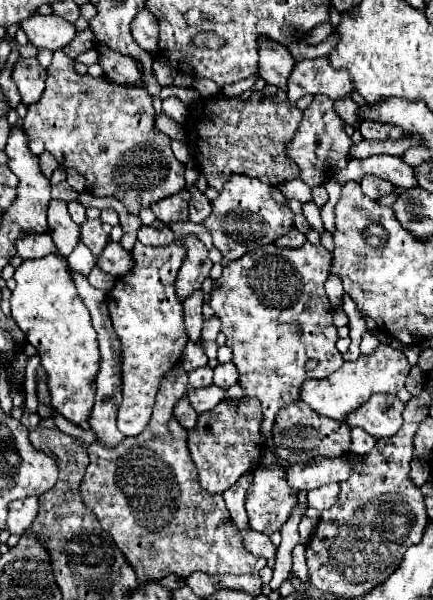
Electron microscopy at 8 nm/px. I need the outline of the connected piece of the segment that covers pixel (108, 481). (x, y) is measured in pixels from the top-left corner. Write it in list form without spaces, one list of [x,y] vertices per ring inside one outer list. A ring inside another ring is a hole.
[[[177,365],[173,373],[169,371],[169,375],[165,375],[165,379],[161,381],[153,417],[149,421],[149,427],[145,427],[141,435],[127,437],[117,449],[107,449],[97,441],[87,449],[89,465],[81,481],[83,503],[97,515],[101,527],[111,533],[125,559],[135,567],[141,583],[159,581],[169,573],[179,577],[189,577],[193,571],[211,575],[259,573],[267,563],[265,559],[253,557],[245,551],[237,525],[229,521],[229,511],[225,509],[223,497],[219,493],[205,493],[205,489],[201,489],[197,481],[197,469],[187,449],[185,429],[173,417],[173,407],[177,399],[187,391],[187,387],[187,373],[181,365]]]

